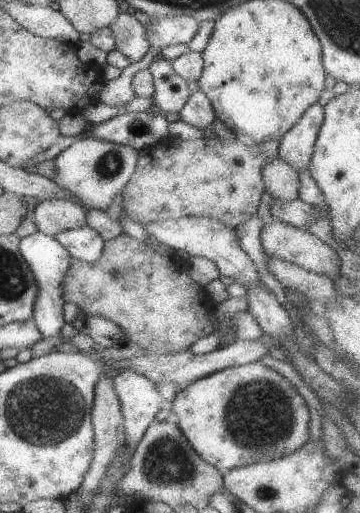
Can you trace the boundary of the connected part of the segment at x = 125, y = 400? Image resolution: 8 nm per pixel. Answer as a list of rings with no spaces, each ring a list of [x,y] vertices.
[[[122,369],[111,380],[116,397],[121,403],[122,428],[131,459],[135,445],[148,424],[155,420],[154,415],[164,397],[156,390],[155,383],[132,370]]]

